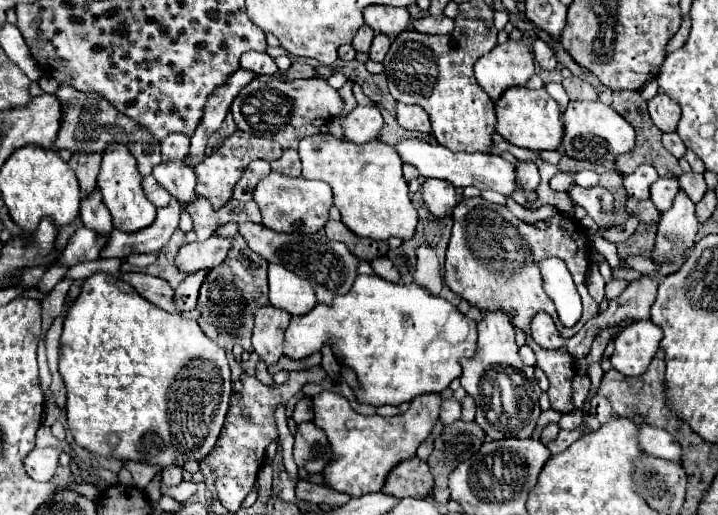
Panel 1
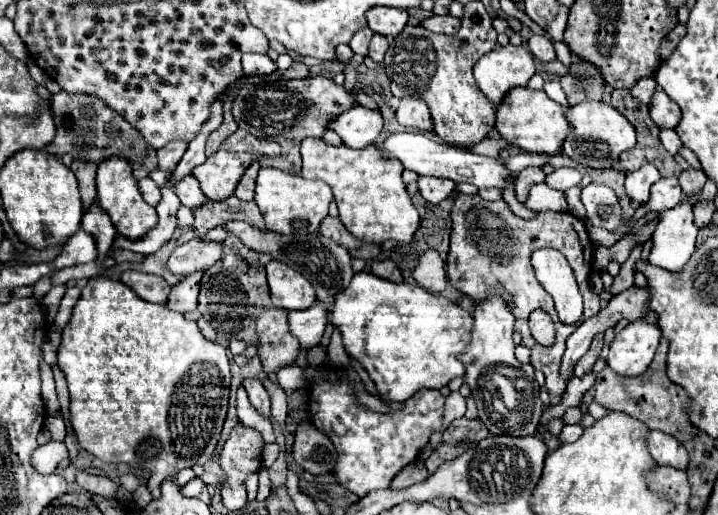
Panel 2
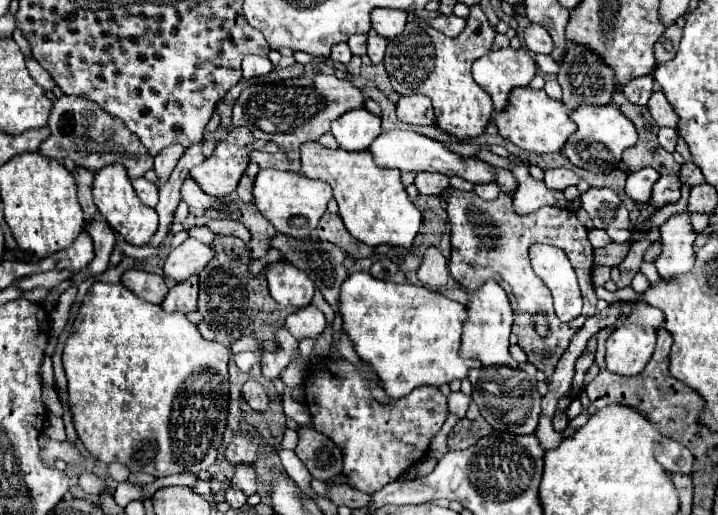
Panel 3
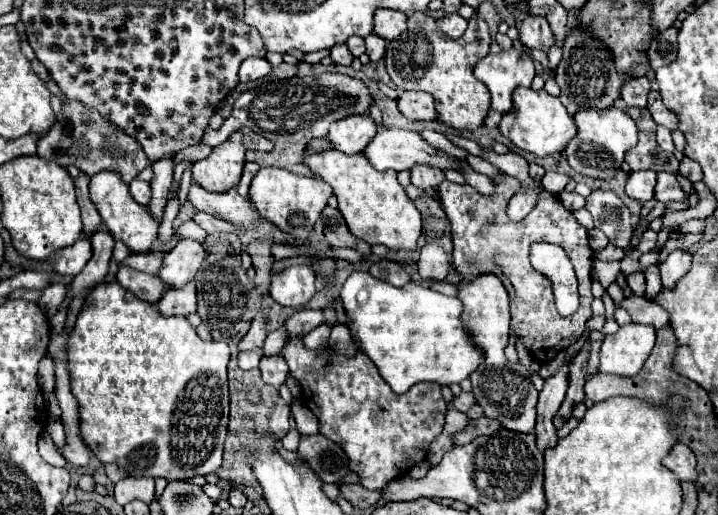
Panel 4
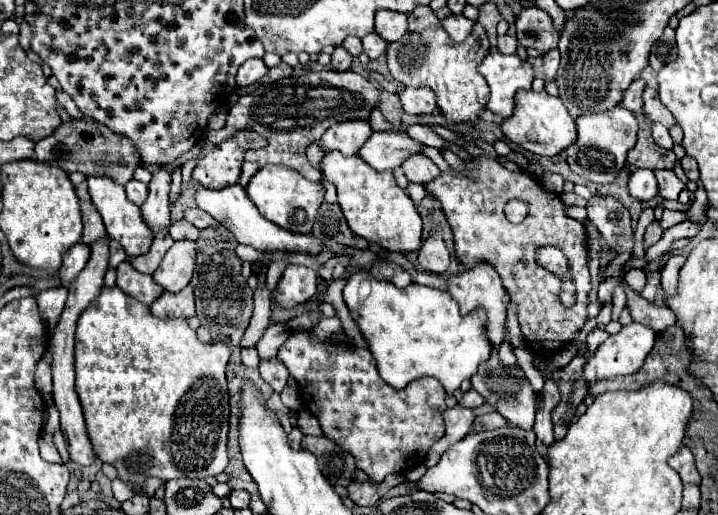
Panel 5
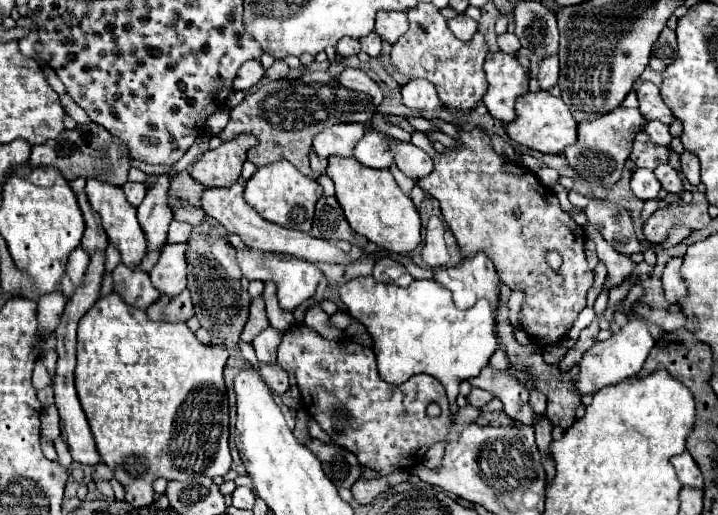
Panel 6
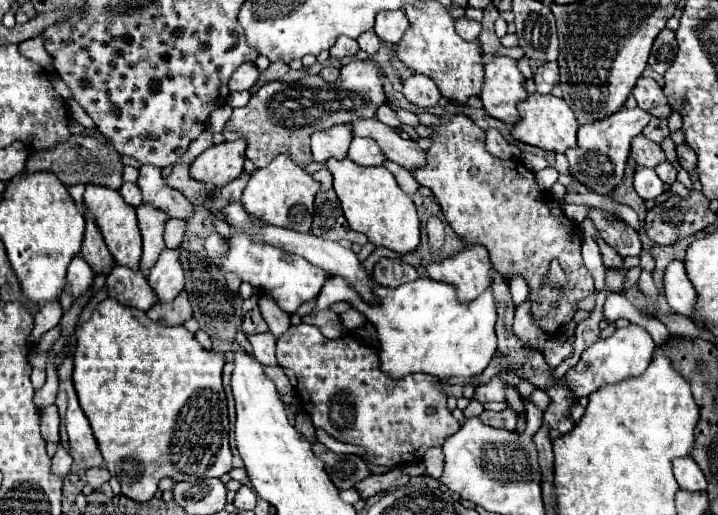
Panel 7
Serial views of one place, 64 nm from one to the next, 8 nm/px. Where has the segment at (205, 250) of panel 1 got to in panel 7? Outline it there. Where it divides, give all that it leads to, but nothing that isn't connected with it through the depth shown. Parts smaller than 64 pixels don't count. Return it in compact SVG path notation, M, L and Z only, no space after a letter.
M166 248L148 274L148 282L158 294L158 300L170 302L184 290L184 268L180 262L180 250Z

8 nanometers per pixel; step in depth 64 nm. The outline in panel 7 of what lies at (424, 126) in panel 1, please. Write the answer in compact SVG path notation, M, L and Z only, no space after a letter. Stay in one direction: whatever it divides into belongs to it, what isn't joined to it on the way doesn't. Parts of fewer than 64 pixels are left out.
M414 74L408 80L404 80L402 94L410 104L418 108L434 108L442 98L436 84L422 74Z

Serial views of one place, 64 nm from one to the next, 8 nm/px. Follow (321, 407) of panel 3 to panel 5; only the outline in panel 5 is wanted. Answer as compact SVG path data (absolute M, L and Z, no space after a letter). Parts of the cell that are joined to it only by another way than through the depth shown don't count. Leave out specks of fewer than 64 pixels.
M292 332L282 344L278 358L286 364L290 376L296 378L302 404L318 418L324 436L334 440L340 448L348 450L354 456L356 466L368 474L370 482L378 484L388 474L408 472L422 464L430 446L444 436L442 412L446 410L446 392L436 378L418 378L410 382L408 388L394 390L380 378L376 362L366 348L344 348L330 342L316 344L310 340L308 332Z

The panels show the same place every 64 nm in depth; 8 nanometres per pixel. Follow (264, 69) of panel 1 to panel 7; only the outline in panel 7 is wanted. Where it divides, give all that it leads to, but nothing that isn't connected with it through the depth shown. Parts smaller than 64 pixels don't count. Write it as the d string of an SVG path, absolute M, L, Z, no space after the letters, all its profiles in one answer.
M246 62L242 64L230 78L230 92L238 92L238 90L250 90L256 82L258 82L260 70L256 68L254 62Z

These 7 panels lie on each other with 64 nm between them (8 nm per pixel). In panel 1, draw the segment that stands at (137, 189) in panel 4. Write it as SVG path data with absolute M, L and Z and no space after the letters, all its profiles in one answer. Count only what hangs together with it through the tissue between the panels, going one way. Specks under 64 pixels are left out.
M146 176L146 178L144 178L144 192L146 192L146 196L150 198L150 202L152 202L154 206L158 206L158 208L168 206L168 202L170 202L170 198L172 198L172 194L170 194L164 186L160 186L154 176Z

